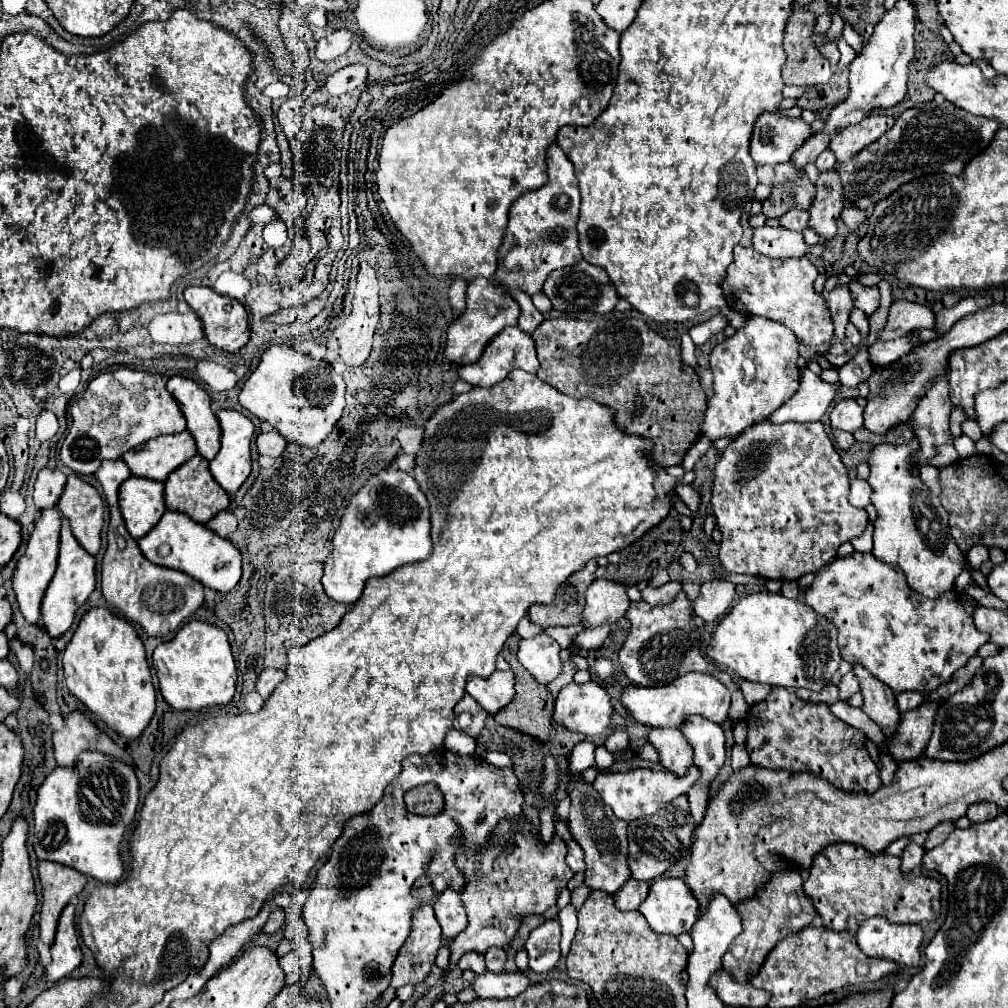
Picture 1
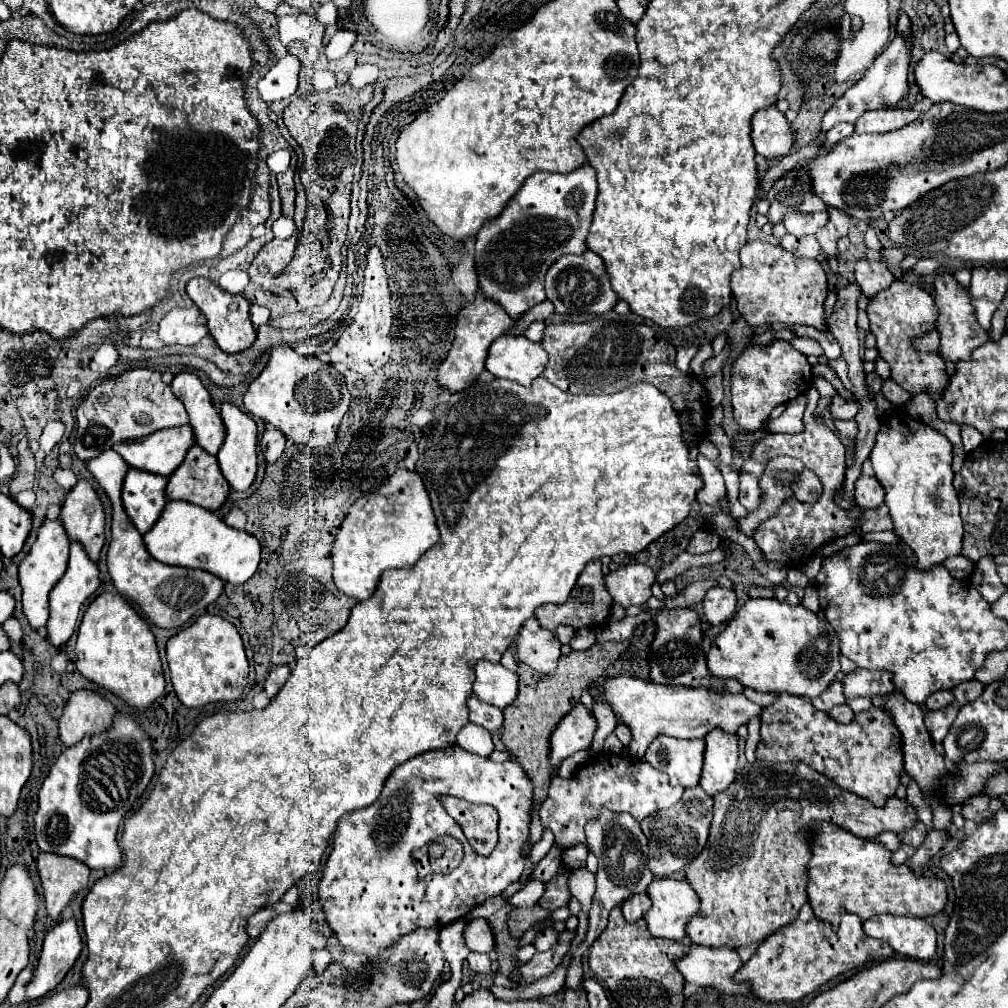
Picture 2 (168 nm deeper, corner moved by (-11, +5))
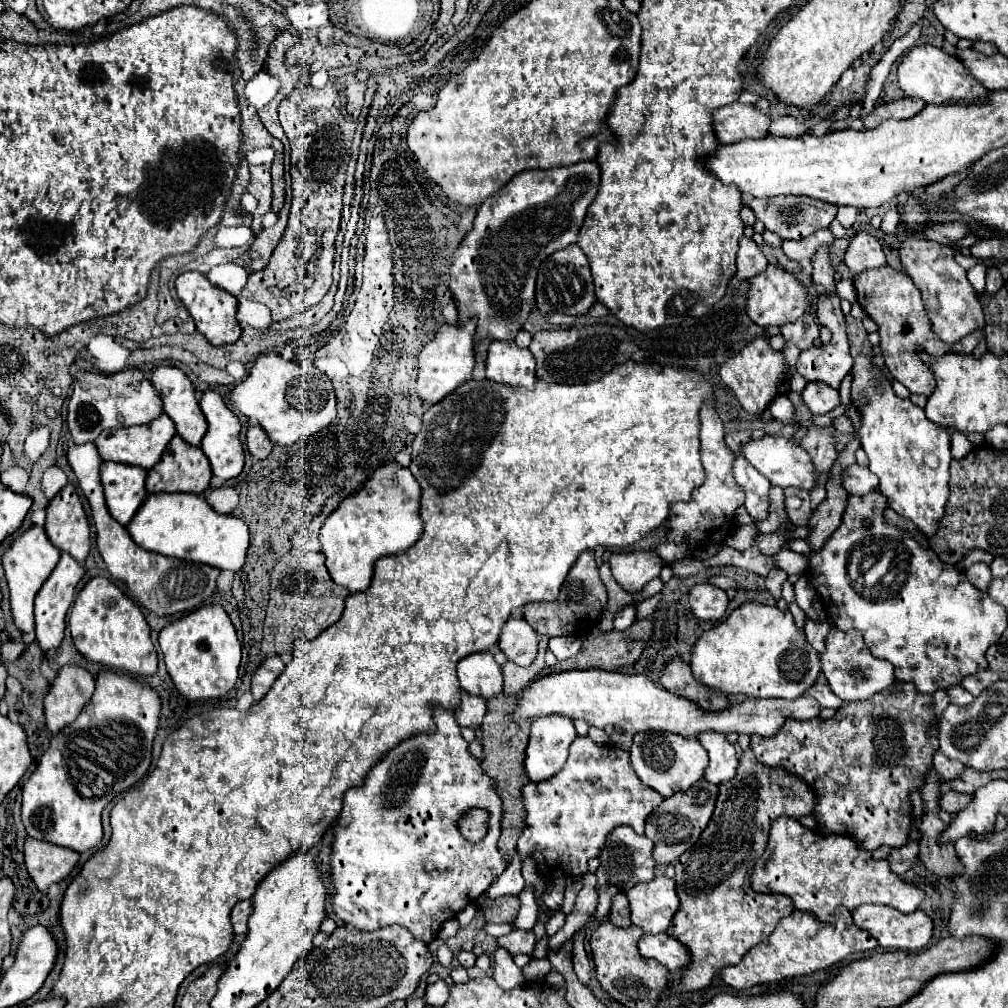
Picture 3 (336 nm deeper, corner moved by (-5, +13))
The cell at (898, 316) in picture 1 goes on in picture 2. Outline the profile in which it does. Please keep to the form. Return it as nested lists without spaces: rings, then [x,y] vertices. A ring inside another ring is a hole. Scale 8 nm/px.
[[[896,279],[888,289],[870,297],[866,313],[870,317],[870,331],[878,339],[878,353],[884,361],[888,361],[892,369],[892,379],[912,395],[924,393],[932,399],[940,397],[948,385],[948,373],[943,357],[939,352],[916,351],[912,345],[912,339],[926,335],[936,321],[934,297],[908,281]]]

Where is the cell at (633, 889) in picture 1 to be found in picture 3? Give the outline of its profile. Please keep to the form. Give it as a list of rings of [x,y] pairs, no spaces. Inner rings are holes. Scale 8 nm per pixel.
[[[616,893],[614,895],[608,921],[612,921],[618,927],[628,927],[630,925],[630,903],[626,899],[626,893]]]

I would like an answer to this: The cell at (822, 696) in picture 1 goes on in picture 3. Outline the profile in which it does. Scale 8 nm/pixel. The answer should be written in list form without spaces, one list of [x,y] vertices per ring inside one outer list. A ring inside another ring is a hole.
[[[818,677],[818,681],[810,687],[810,691],[808,691],[818,703],[820,703],[820,707],[832,707],[832,709],[838,709],[840,705],[842,705],[842,701],[834,695],[834,693],[830,693],[830,687],[826,687],[826,677]]]

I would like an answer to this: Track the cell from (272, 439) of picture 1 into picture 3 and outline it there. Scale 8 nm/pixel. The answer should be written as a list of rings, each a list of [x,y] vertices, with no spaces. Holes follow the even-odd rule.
[[[250,425],[248,433],[246,433],[246,445],[248,451],[256,457],[256,459],[266,459],[274,447],[274,443],[266,437],[266,431],[260,425]]]

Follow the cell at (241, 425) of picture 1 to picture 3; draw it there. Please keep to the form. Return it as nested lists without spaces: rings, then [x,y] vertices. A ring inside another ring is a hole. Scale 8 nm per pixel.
[[[206,391],[200,399],[200,407],[202,413],[208,421],[208,431],[202,439],[202,451],[206,453],[206,457],[210,459],[212,465],[212,473],[220,479],[234,479],[242,473],[244,469],[244,447],[240,441],[240,431],[242,431],[242,423],[240,419],[226,407],[226,403],[222,401],[222,397],[214,391]]]

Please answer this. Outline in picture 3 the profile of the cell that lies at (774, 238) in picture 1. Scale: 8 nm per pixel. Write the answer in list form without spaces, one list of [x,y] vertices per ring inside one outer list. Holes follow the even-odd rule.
[[[822,229],[818,233],[812,233],[810,237],[804,237],[802,241],[790,241],[790,239],[782,241],[782,251],[794,261],[804,261],[804,259],[810,259],[820,245],[832,243],[832,241],[834,241],[834,235],[828,229]]]

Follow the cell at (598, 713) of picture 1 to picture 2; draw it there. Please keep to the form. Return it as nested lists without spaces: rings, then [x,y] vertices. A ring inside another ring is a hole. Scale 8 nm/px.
[[[578,703],[572,707],[572,711],[556,725],[556,729],[552,731],[550,737],[550,777],[556,775],[558,765],[570,757],[572,753],[580,751],[580,749],[588,749],[592,743],[596,731],[596,719],[592,713],[588,713],[588,709]]]

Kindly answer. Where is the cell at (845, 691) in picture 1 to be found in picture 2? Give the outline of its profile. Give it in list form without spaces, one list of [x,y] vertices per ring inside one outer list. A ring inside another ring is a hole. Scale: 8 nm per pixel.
[[[856,669],[848,673],[842,681],[846,697],[884,697],[894,693],[894,679],[890,671],[870,671],[870,669]]]

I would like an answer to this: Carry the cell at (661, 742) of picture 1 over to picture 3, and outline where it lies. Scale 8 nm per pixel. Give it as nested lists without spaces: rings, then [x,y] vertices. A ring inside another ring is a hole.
[[[642,731],[634,735],[630,763],[644,785],[656,789],[664,797],[670,797],[676,791],[690,789],[696,781],[702,779],[702,773],[708,765],[708,757],[706,749],[700,745],[698,739],[688,739],[666,731]]]

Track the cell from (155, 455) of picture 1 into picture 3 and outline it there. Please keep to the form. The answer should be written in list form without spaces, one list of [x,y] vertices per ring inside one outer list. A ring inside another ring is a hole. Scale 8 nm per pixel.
[[[160,415],[148,425],[140,427],[122,427],[122,429],[104,429],[98,439],[94,441],[98,447],[98,453],[104,461],[116,461],[116,463],[128,463],[128,465],[138,465],[142,469],[150,469],[158,463],[158,457],[162,455],[162,449],[170,443],[170,437],[176,435],[174,423],[170,417]]]

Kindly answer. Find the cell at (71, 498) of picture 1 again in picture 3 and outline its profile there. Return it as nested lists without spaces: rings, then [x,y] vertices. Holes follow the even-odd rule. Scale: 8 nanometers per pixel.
[[[68,483],[56,493],[46,509],[46,533],[54,547],[68,551],[76,561],[84,561],[90,553],[90,523],[76,487]]]

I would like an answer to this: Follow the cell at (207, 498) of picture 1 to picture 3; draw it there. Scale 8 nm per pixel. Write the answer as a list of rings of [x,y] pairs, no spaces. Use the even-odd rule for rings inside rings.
[[[174,437],[160,463],[154,465],[150,471],[148,471],[148,477],[146,477],[146,489],[148,493],[194,493],[194,495],[200,495],[208,489],[210,485],[210,479],[212,479],[212,469],[210,469],[210,461],[206,459],[206,455],[202,453],[200,447],[194,447],[194,445],[188,445],[186,441],[182,441],[182,437]]]

